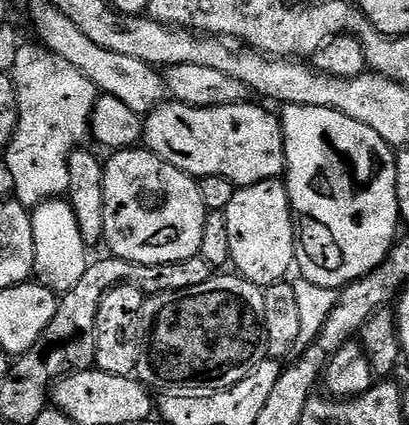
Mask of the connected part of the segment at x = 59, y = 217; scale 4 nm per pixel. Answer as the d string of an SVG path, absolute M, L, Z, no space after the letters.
M59 197L33 208L31 219L35 280L44 284L50 291L66 294L68 289L72 289L80 278L84 277L90 264L90 256L86 253L88 245L83 241L75 211L67 200Z

